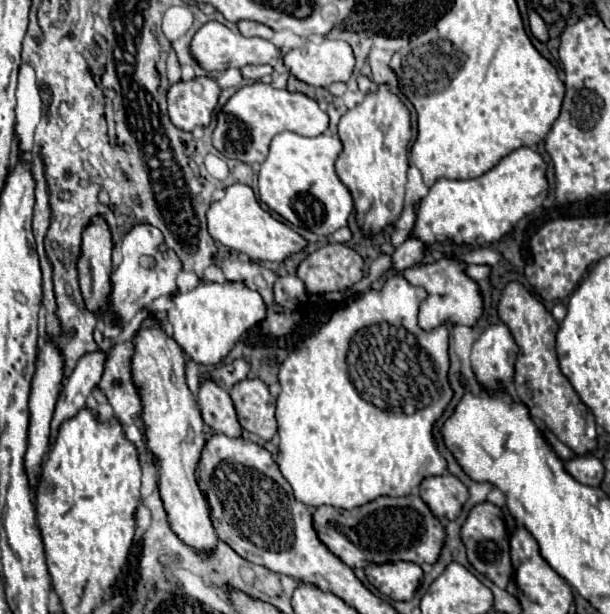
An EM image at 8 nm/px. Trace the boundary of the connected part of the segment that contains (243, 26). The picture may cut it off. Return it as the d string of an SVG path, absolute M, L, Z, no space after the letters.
M241 20L237 22L237 30L247 36L247 38L253 38L253 36L259 36L259 38L265 38L265 40L271 40L273 38L273 30L263 26L263 24L257 24L257 22L247 22L247 20Z

